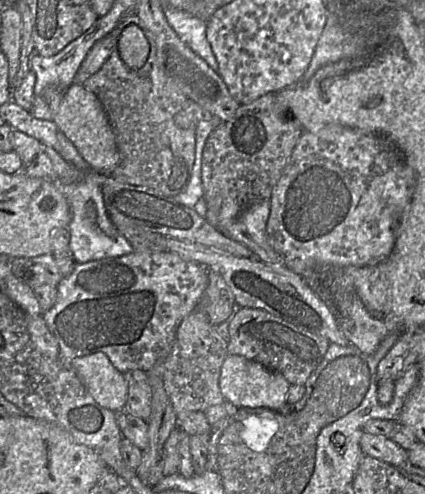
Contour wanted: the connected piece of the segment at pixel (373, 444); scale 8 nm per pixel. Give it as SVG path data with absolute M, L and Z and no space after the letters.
M364 431L360 445L364 455L380 459L398 469L409 462L407 450L394 442L391 437Z

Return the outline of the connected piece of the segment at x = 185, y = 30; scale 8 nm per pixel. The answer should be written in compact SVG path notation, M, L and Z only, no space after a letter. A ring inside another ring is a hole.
M165 3L165 16L181 40L217 71L217 60L206 37L206 21L167 3Z

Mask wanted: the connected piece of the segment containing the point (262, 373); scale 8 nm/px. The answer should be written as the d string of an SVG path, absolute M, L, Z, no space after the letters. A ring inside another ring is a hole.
M228 355L219 379L224 399L238 408L264 408L278 410L287 402L290 383L280 373L271 371L262 364L240 355Z

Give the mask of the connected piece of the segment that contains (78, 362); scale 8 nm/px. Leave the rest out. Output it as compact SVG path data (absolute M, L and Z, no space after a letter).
M95 352L74 358L70 366L80 378L89 394L100 406L113 412L124 407L128 397L128 386L125 375L115 368L104 353Z

